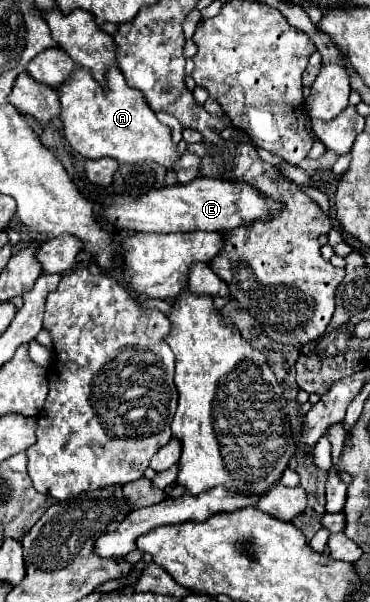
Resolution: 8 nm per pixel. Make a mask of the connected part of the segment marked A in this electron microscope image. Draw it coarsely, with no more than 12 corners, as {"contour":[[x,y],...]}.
{"contour":[[83,67],[57,93],[65,139],[87,159],[181,155],[117,67],[107,93]]}

